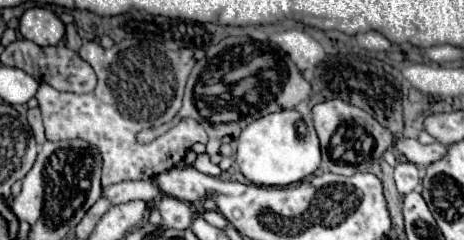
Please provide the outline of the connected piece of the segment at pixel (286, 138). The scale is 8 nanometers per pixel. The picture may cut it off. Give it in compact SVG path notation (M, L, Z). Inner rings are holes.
M295 109L271 113L247 125L237 141L235 161L241 173L255 185L289 185L315 173L321 163L319 139L309 117Z

